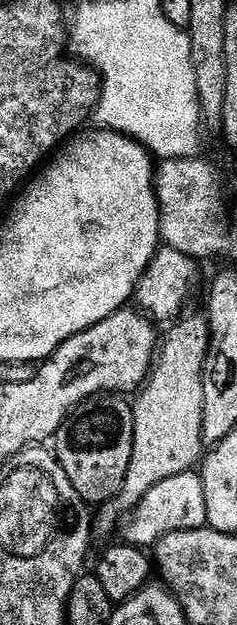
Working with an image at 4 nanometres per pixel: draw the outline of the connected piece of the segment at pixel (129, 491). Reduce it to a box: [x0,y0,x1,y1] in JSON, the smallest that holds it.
[98,313,211,534]

